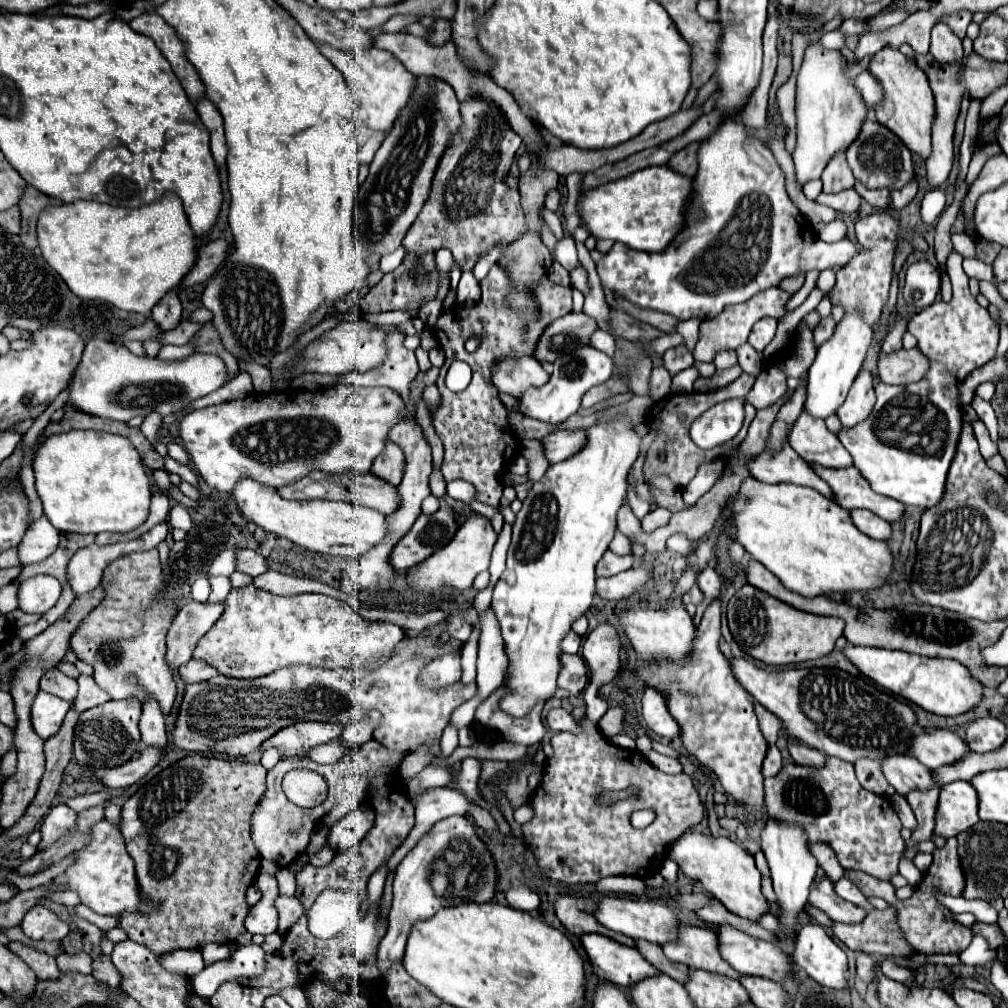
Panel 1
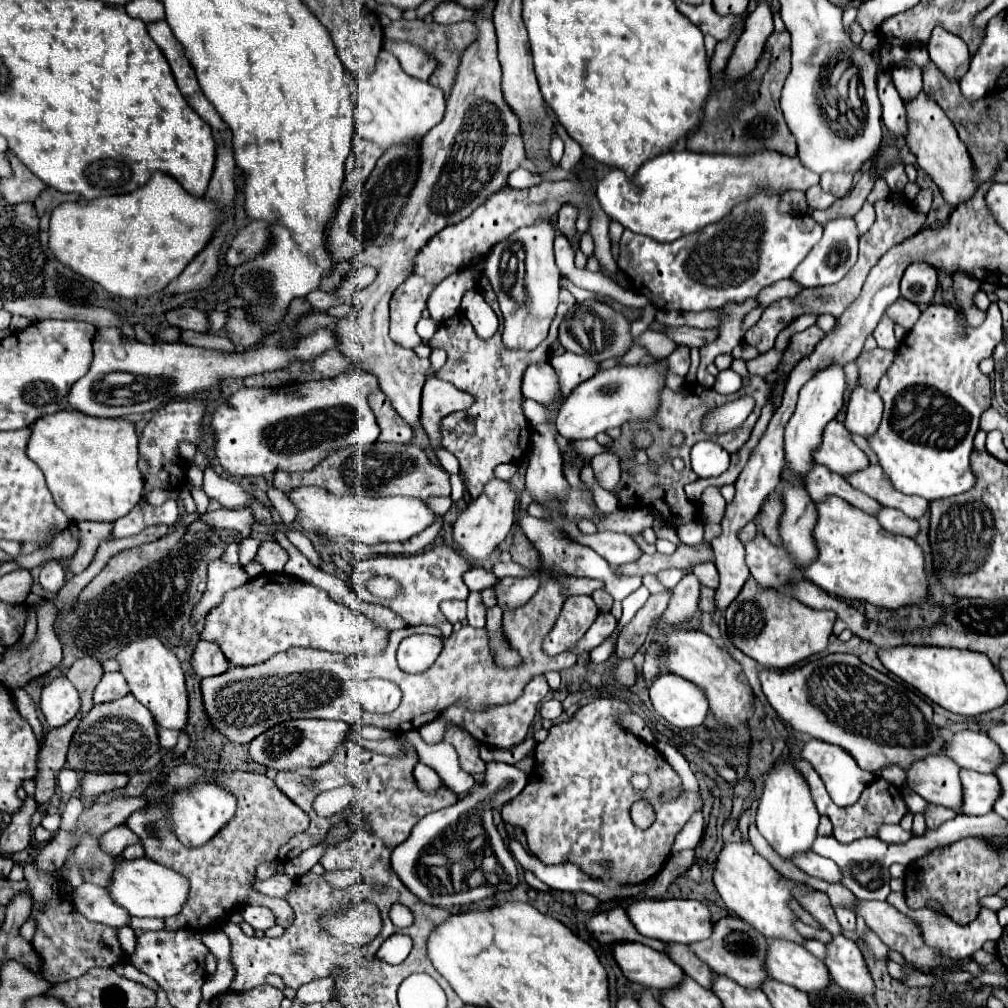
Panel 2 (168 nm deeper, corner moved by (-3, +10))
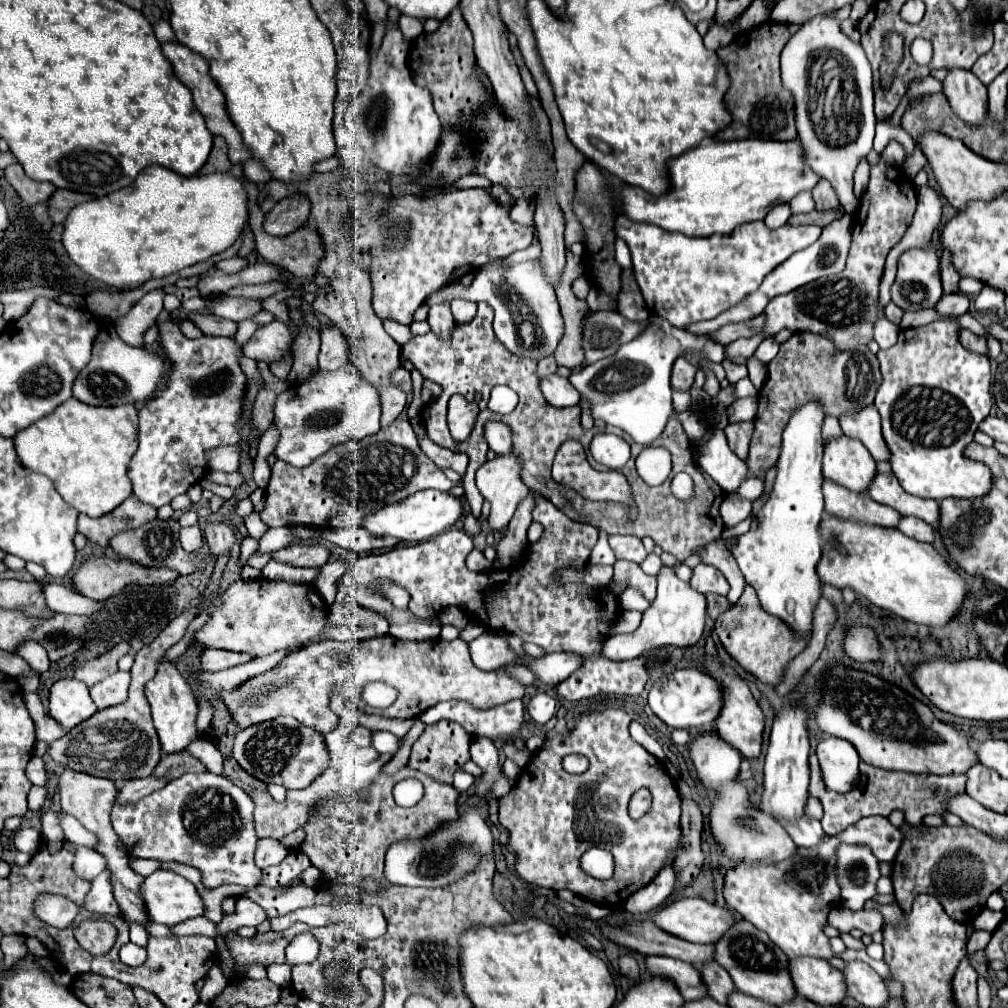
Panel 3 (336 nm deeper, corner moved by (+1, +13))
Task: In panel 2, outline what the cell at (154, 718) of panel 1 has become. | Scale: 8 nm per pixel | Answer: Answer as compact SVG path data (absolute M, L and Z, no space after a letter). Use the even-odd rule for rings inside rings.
M159 728L159 744L161 744L161 748L165 748L165 750L175 748L177 736L179 736L179 732L175 732L175 730L163 730L163 728Z

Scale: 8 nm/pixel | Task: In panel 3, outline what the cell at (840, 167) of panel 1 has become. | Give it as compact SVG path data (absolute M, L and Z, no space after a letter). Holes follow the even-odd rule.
M821 179L815 189L813 189L813 199L817 203L817 209L837 209L839 207L839 199L835 189L831 187L831 183L827 179Z

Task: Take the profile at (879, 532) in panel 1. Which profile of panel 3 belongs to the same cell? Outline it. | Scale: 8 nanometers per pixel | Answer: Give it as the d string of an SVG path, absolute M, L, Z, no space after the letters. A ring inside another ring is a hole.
M901 517L897 529L901 533L905 533L907 537L913 537L917 541L925 541L925 543L933 543L935 535L933 535L933 527L927 525L925 521L917 519L917 517Z

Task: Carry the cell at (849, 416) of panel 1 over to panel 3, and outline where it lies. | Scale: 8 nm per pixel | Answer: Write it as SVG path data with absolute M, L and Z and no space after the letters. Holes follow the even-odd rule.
M867 405L859 411L847 411L839 417L839 421L841 421L843 433L863 441L863 445L869 449L873 459L879 459L879 461L889 459L889 449L881 435L881 423L879 423L879 413L875 405Z

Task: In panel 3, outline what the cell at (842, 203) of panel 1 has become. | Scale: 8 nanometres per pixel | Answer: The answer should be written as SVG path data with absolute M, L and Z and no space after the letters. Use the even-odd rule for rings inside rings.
M803 191L791 199L791 211L793 213L809 213L813 209L815 209L815 201L811 197L811 191Z

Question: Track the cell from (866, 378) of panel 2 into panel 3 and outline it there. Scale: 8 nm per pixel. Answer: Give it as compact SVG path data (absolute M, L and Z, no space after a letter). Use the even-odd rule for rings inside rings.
M811 331L795 333L789 341L785 341L777 357L767 363L767 369L769 375L759 391L759 411L753 421L755 431L749 443L749 455L745 459L749 469L747 477L755 477L757 471L775 465L779 459L779 437L795 405L801 405L807 397L819 397L819 401L827 405L827 415L839 417L847 409L871 405L881 381L879 361L869 347L859 345L855 351L841 351L827 337L819 337L819 333Z

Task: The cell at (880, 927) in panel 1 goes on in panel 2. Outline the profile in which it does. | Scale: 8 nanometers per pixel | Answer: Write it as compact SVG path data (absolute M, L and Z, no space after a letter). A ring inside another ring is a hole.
M891 892L889 894L889 904L895 906L899 912L907 912L913 920L919 920L921 926L923 926L923 938L927 940L927 944L943 950L943 954L951 956L953 960L965 960L965 958L971 958L973 952L977 952L987 940L997 940L1001 936L1001 926L997 922L997 912L989 910L989 908L983 908L979 912L979 916L975 918L975 922L967 924L967 926L959 926L955 922L951 922L949 918L945 916L935 916L931 910L927 908L921 908L921 910L909 910L907 904L905 904L905 896L901 892Z

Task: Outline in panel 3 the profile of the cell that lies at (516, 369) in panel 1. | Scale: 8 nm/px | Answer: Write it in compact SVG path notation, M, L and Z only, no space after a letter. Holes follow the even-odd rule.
M551 373L539 381L539 389L545 397L545 401L553 407L571 407L579 405L579 393L569 383L567 377L561 377L557 373Z

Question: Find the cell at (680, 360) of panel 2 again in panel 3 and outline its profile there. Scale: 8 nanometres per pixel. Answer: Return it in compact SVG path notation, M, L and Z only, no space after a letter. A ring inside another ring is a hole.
M677 357L673 363L673 373L671 373L673 389L689 389L695 373L697 373L695 365L691 365L685 357Z

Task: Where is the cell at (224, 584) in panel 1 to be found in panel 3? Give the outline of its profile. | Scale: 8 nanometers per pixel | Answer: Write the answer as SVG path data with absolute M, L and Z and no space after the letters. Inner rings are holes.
M399 419L391 425L391 429L381 429L373 437L349 441L329 449L303 469L295 469L285 461L275 461L267 487L267 505L259 517L267 527L303 523L309 527L327 529L331 525L333 511L341 505L353 505L361 513L369 513L371 509L403 501L411 493L423 489L449 491L455 485L457 483L451 483L445 473L421 451L409 421Z

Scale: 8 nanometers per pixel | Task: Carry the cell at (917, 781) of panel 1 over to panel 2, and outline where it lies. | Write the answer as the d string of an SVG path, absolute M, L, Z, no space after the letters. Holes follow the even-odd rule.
M927 756L927 758L919 760L919 762L915 762L915 764L907 770L907 786L909 786L913 792L917 792L919 796L923 796L929 804L945 806L945 808L951 808L951 810L957 812L957 814L963 814L963 812L959 812L959 808L961 808L961 804L963 804L963 788L961 788L961 780L959 780L959 766L957 766L951 758L947 758L947 756Z

